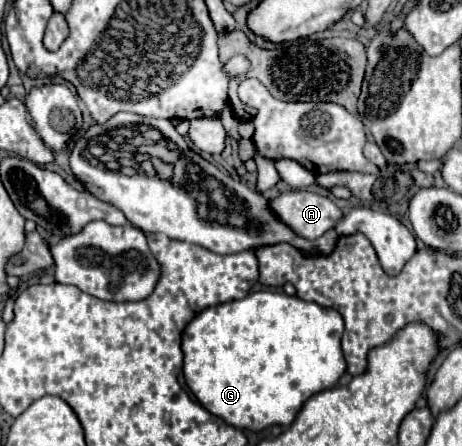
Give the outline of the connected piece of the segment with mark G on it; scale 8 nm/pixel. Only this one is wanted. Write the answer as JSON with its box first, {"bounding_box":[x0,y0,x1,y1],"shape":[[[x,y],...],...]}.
{"bounding_box":[183,292,345,430],"shape":[[[253,292],[241,300],[205,308],[187,324],[183,332],[185,382],[211,414],[231,426],[263,430],[273,424],[291,424],[309,396],[333,388],[345,374],[341,334],[343,318],[333,308],[323,308],[283,292]]]}

